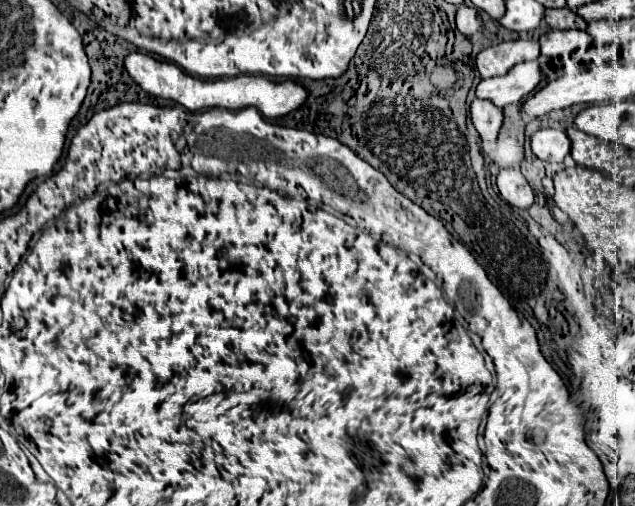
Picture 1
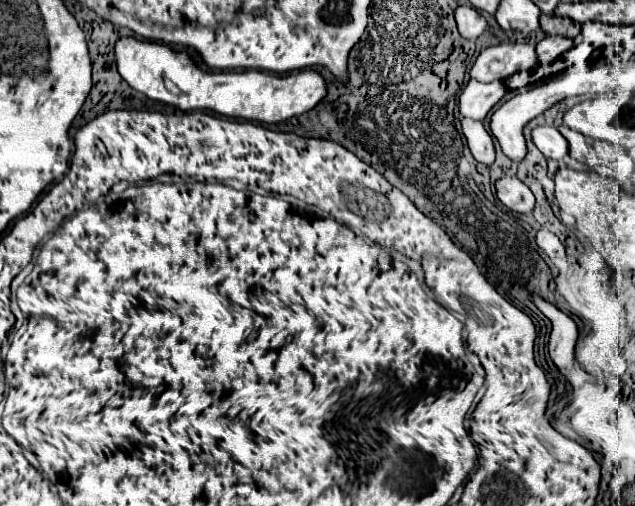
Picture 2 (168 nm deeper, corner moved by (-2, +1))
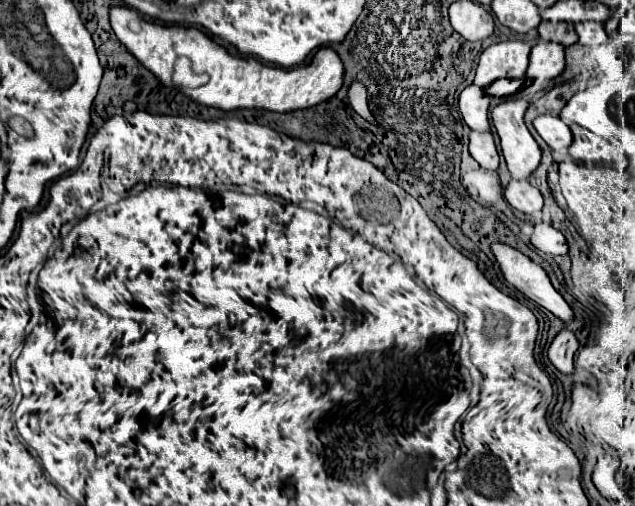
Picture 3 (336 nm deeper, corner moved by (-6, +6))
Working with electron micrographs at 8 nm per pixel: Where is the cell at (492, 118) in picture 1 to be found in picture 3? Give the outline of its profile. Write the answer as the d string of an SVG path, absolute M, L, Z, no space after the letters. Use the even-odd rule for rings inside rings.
M470 131L470 155L480 163L484 169L498 169L498 151L490 133Z

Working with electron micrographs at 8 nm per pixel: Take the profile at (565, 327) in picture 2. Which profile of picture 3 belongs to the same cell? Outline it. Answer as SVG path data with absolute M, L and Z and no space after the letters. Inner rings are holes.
M502 243L492 245L492 251L496 255L496 261L500 263L506 281L514 285L522 295L548 309L564 325L568 325L574 319L574 311L564 301L564 297L552 287L546 271L540 265L530 261L520 251Z

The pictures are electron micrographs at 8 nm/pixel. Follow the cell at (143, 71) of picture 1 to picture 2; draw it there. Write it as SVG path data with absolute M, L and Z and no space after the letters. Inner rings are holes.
M118 38L118 42L116 42L116 64L118 64L118 72L120 72L120 76L134 88L134 90L138 90L138 92L142 92L142 94L146 94L148 98L152 98L152 100L160 100L160 102L166 102L166 104L170 104L170 106L176 106L176 108L180 108L180 110L186 110L186 112L190 112L190 110L212 110L212 112L218 112L218 114L224 114L224 116L228 116L228 118L244 118L244 120L254 120L254 122L262 122L262 124L278 124L278 122L282 122L282 120L288 120L288 118L292 118L292 116L300 116L300 114L304 114L304 112L308 112L308 110L312 110L324 96L326 96L326 82L324 82L324 78L316 72L316 70L300 70L300 72L292 72L292 74L272 74L272 72L260 72L260 70L244 70L244 72L206 72L206 70L202 70L200 66L196 66L194 64L194 60L190 58L190 54L188 52L178 52L178 50L174 50L174 48L170 48L170 46L166 46L166 44L158 44L158 42L148 42L148 40L136 40L136 38ZM164 74L166 74L166 78L168 80L172 80L178 88L180 88L180 94L176 96L176 94L170 94L168 90L166 90L166 86L164 86Z

